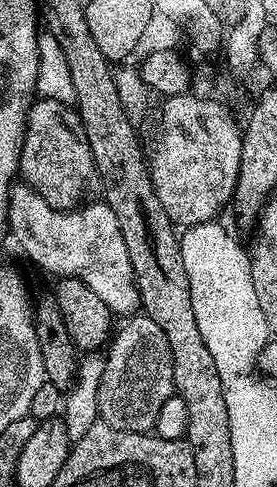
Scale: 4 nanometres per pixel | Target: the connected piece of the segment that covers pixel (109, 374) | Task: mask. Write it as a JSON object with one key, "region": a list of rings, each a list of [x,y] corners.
{"region":[[[134,315],[127,321],[130,322],[119,333],[117,330],[113,334],[104,353],[106,366],[98,391],[98,416],[117,429],[150,433],[160,415],[160,407],[175,396],[174,360],[164,331],[150,317]]]}

